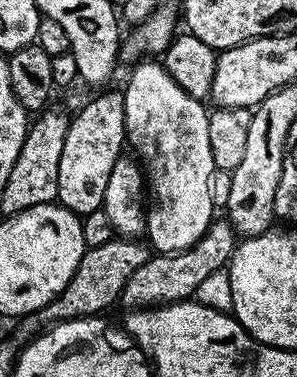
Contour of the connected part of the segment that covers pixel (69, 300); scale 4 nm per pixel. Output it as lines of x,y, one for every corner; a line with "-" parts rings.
114,238
111,242
103,242
103,246
86,248
79,266
75,266
75,274
71,274
71,282
47,306
28,316
20,317
17,336
21,342
28,342
50,324
58,324
64,320
78,320
84,316
100,316
114,303
120,301
121,292
127,286
127,278
149,261
151,252
137,238

